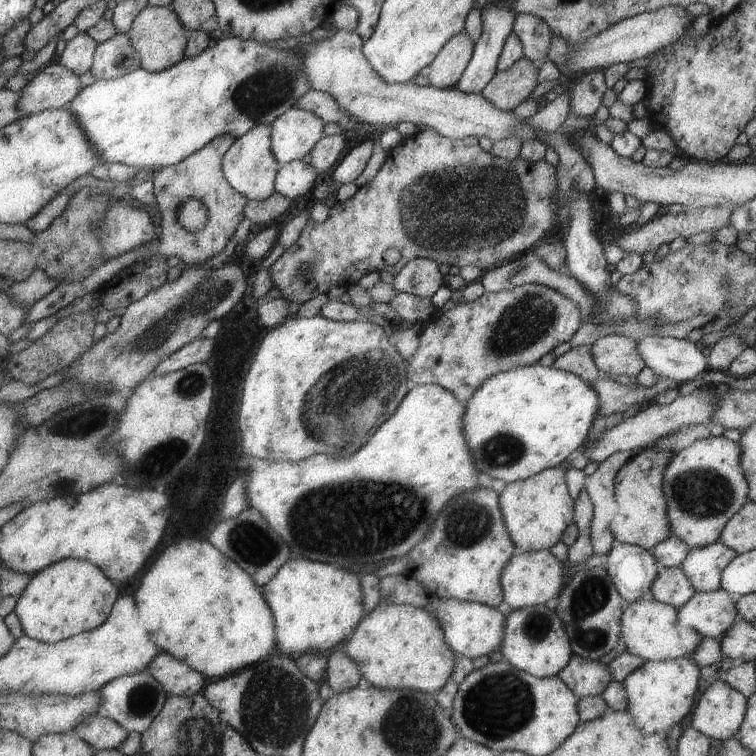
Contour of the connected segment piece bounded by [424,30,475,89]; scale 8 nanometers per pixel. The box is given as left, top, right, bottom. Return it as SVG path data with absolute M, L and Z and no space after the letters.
M465 30L450 38L424 72L429 84L439 89L454 88L472 58L474 47Z

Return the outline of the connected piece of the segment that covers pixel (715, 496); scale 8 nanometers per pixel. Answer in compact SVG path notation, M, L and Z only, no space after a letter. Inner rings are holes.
M710 435L679 450L663 472L663 491L667 500L668 522L671 534L681 538L691 549L715 543L726 523L736 514L748 498L748 481L740 464L740 445L724 435Z

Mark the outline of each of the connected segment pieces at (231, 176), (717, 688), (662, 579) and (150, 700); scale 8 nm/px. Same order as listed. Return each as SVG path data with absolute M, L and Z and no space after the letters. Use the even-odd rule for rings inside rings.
M257 124L246 134L236 138L223 156L223 173L229 183L249 201L263 201L275 192L274 179L279 167L280 164L272 152L271 125L267 124Z
M715 681L700 696L690 724L711 739L725 741L738 736L747 708L748 699L741 692Z
M659 566L655 581L649 588L649 596L679 609L696 593L681 567Z
M146 671L136 674L122 675L101 686L99 692L100 716L110 717L115 720L124 730L143 733L148 730L152 721L163 709L167 692L164 687Z

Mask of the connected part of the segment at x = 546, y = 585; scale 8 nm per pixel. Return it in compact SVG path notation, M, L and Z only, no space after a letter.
M550 549L539 551L522 551L522 554L513 554L508 564L501 572L501 587L504 596L512 609L527 606L553 604L557 596L564 590L563 563L552 555Z

